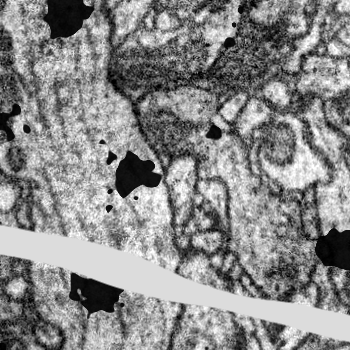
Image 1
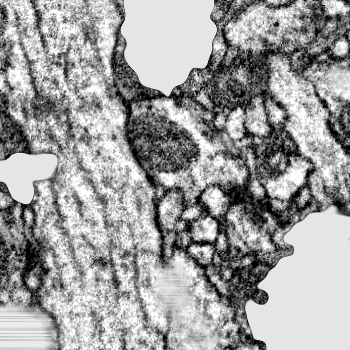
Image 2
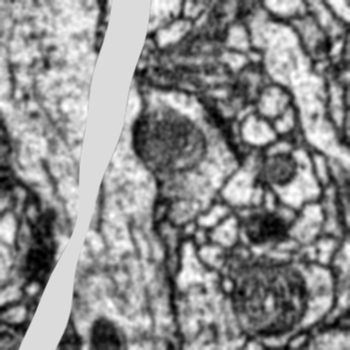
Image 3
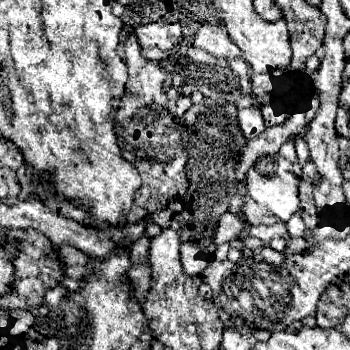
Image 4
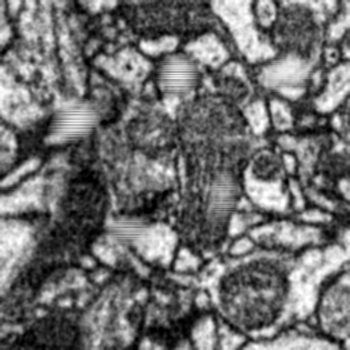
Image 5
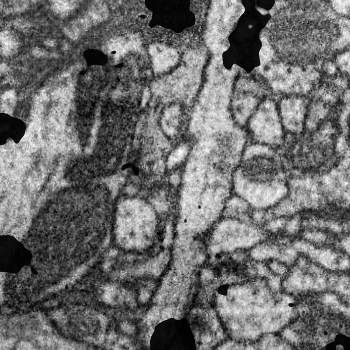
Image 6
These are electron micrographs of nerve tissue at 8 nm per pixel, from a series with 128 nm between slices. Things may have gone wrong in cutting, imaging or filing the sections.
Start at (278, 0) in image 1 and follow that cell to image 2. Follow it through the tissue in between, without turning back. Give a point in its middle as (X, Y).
(289, 29)

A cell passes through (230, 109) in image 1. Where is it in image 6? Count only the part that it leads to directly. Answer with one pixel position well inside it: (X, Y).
(266, 127)

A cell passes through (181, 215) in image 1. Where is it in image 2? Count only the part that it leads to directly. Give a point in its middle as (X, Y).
(169, 210)

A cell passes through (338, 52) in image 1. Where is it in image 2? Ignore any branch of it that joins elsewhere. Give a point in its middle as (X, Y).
(341, 49)

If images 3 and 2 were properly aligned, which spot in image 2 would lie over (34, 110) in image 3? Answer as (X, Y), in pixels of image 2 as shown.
(57, 116)

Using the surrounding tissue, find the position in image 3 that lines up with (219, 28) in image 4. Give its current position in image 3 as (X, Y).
(231, 31)

